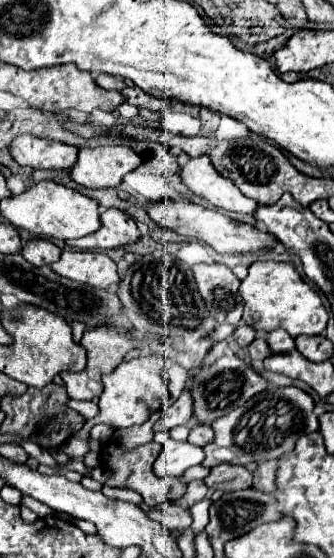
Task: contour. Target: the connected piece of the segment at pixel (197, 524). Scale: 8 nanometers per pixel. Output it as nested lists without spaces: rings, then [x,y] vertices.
[[[205,497],[190,508],[192,516],[191,528],[194,533],[203,531],[209,522],[209,508],[212,501],[210,498]]]

